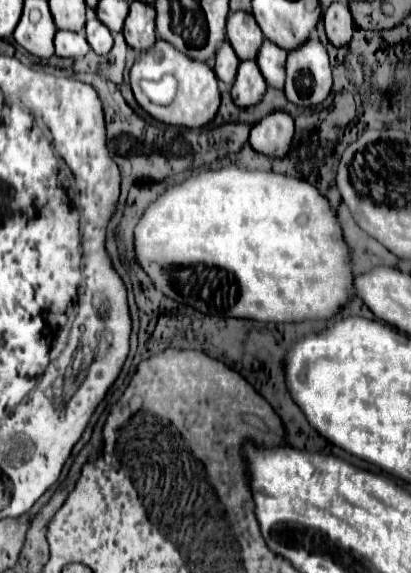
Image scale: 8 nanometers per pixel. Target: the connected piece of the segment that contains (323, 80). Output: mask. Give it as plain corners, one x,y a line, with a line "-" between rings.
317,37
291,51
287,57
285,97
297,107
315,107
331,93
331,67
325,47

